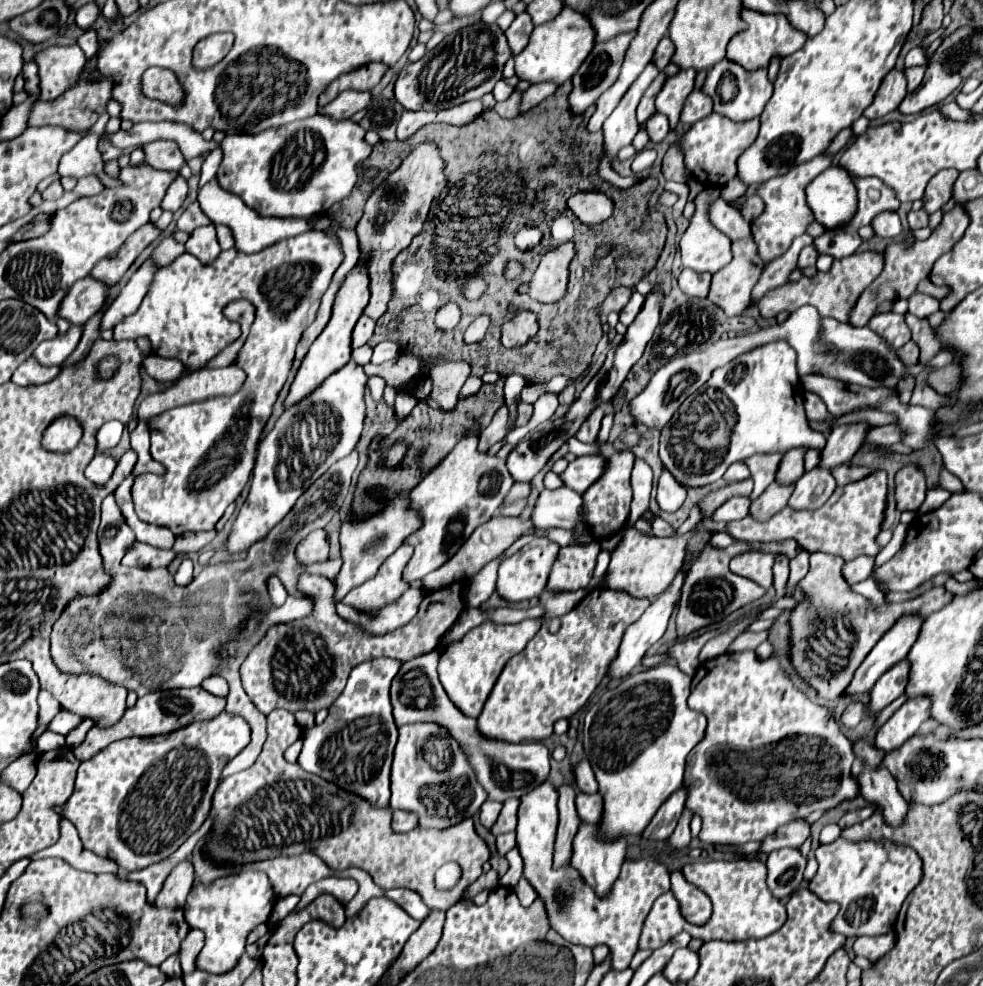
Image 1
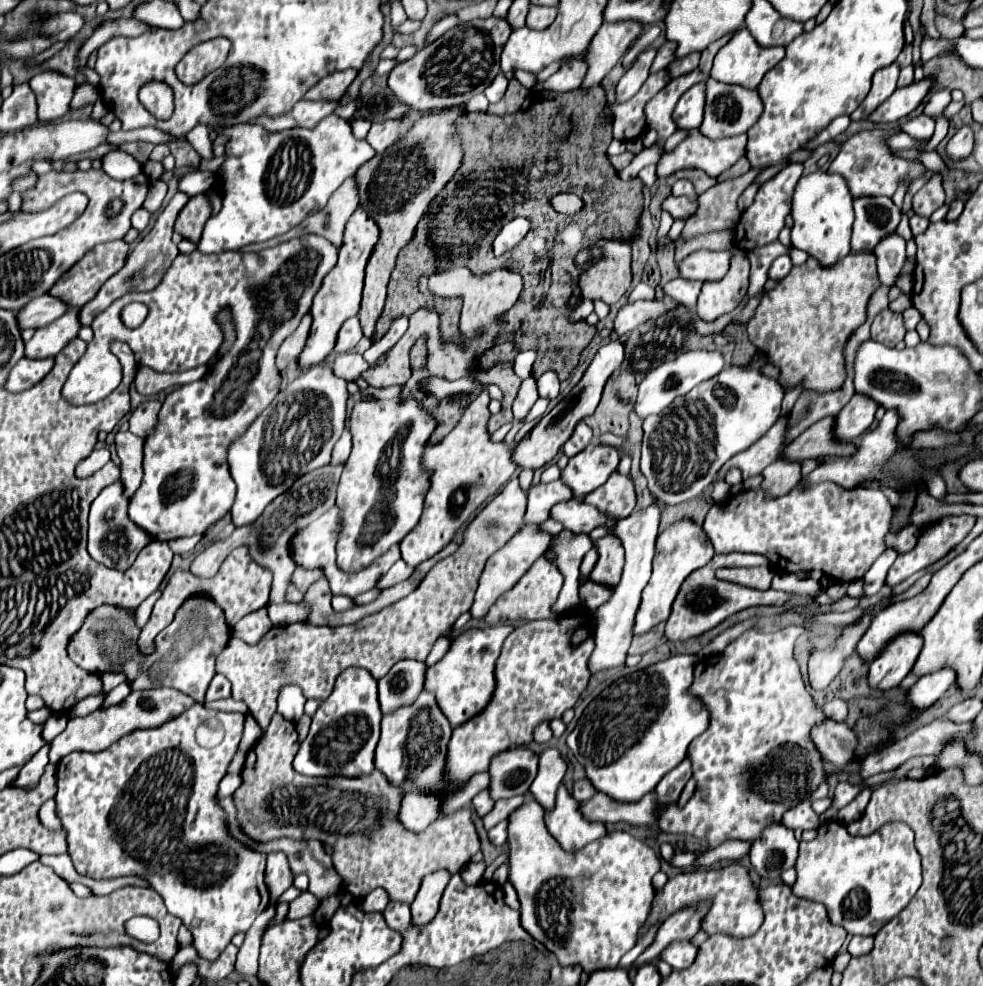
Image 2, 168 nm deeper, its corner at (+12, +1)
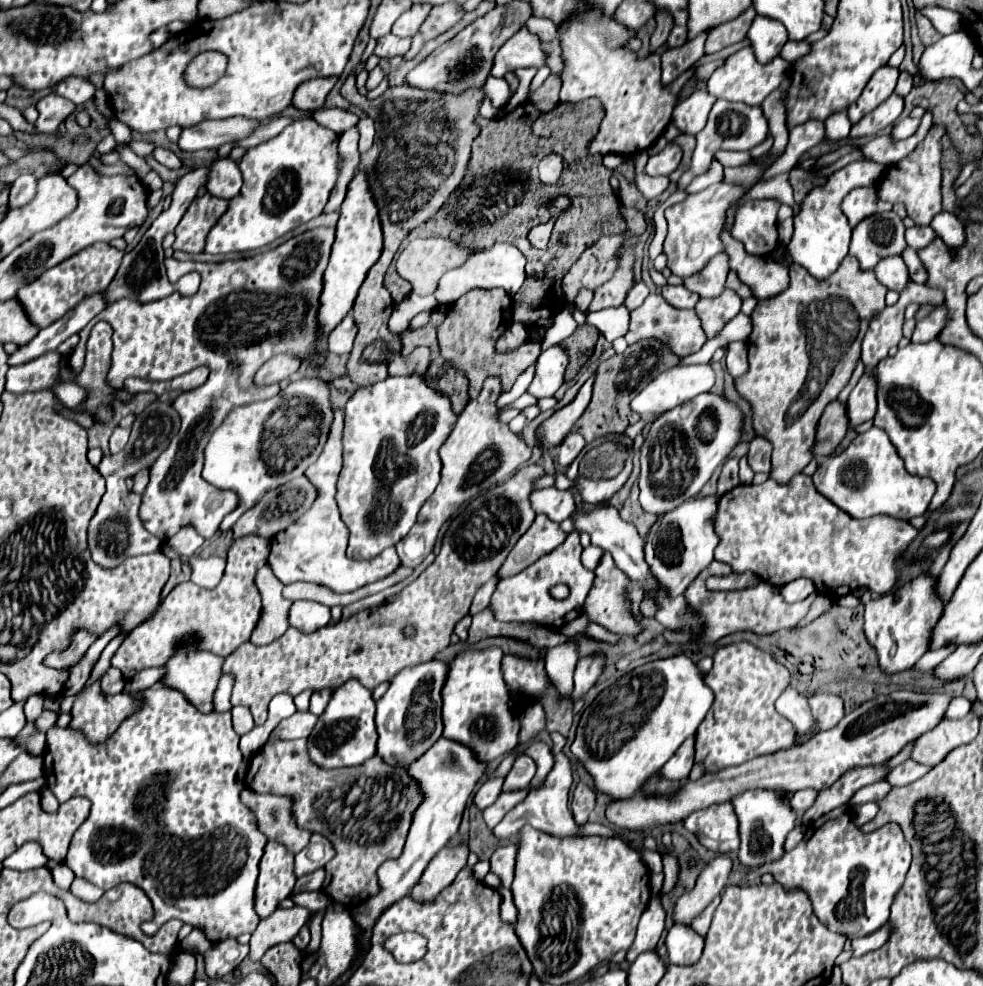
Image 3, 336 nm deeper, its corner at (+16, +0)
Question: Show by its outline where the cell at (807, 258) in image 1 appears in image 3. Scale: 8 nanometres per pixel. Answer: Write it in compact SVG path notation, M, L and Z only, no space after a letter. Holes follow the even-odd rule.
M733 207L728 209L726 224L720 234L724 252L730 256L730 268L738 272L740 280L752 288L758 300L780 294L788 286L788 268L770 258L748 256L744 245L729 233L735 210Z

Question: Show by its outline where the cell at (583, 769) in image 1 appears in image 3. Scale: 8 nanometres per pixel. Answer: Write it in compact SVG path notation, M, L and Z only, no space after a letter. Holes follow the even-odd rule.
M586 784L576 786L574 796L572 796L572 812L578 824L584 824L588 820L588 814L594 808L594 800L596 800L596 792L592 788L588 788Z

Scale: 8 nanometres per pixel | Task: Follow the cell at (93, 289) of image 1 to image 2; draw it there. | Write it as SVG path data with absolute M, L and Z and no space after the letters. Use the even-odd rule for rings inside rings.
M42 295L42 297L32 299L20 311L16 311L16 323L18 323L20 331L40 329L44 325L50 325L54 319L58 319L66 311L68 311L68 307L64 307L64 303L60 303L60 299Z

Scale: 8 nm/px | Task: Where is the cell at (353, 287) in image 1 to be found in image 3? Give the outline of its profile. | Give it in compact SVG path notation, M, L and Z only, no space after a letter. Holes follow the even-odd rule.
M358 172L352 184L348 184L348 194L346 200L342 202L340 220L336 226L336 240L332 246L328 268L324 272L324 288L320 294L320 308L318 308L318 332L322 336L328 336L352 310L358 288L364 282L370 266L380 258L380 254L382 254L382 228L378 208L372 200L366 176Z

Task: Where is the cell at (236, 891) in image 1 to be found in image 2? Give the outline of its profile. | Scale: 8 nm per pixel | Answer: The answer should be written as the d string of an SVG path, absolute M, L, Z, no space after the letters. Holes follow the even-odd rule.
M194 703L192 707L188 707L184 713L180 713L178 717L166 721L160 727L154 729L138 729L132 731L128 735L124 735L118 743L114 743L112 747L108 747L102 753L84 753L84 751L74 751L70 755L66 755L58 765L56 765L56 785L58 785L58 793L56 793L56 813L62 821L62 827L68 831L68 855L72 857L74 869L80 875L92 877L92 879L112 879L112 877L126 877L126 875L136 875L142 877L150 883L150 887L164 899L164 905L168 909L170 915L182 919L182 923L190 929L192 937L194 937L194 947L198 949L200 957L204 959L218 959L220 953L228 947L228 943L232 941L232 937L236 933L246 933L250 929L250 925L254 923L254 919L270 905L268 899L268 889L264 887L264 867L266 867L266 855L248 849L246 845L242 845L240 841L236 841L230 833L228 833L228 823L226 823L226 813L224 809L218 805L216 793L218 793L218 783L220 779L226 775L228 765L232 763L240 739L242 739L242 729L244 729L244 715L242 713L222 713L222 711L210 711L200 703ZM208 717L216 717L220 723L224 723L224 741L218 747L212 749L204 749L196 743L194 739L194 731L196 727L206 721Z

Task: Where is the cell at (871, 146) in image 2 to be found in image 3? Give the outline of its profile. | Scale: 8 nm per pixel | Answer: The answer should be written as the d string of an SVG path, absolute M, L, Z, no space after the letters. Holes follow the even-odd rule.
M876 186L856 188L842 202L842 212L846 214L850 226L856 226L858 220L866 216L872 216L876 212L886 212L886 210L892 210L892 204L876 196Z

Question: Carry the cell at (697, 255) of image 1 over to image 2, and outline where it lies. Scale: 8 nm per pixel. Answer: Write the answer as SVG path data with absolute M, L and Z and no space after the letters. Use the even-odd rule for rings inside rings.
M732 249L726 251L694 251L680 263L680 277L688 281L720 281L728 269L732 259Z

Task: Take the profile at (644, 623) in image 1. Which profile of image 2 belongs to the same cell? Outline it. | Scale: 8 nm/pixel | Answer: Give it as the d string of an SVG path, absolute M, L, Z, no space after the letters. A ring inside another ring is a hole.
M680 519L672 525L668 525L656 539L656 555L652 561L652 577L642 591L642 603L640 603L640 609L636 613L634 635L642 635L642 633L650 631L654 625L658 625L660 621L666 621L684 579L692 571L704 567L714 555L714 547L710 543L710 539L702 531L702 527L696 525L692 519Z

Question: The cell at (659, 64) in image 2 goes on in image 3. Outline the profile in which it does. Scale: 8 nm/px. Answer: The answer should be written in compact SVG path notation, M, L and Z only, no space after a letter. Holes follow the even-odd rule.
M700 34L692 42L686 42L684 46L668 48L662 54L662 82L670 84L682 72L694 66L696 60L704 54L704 42L706 42L706 34Z

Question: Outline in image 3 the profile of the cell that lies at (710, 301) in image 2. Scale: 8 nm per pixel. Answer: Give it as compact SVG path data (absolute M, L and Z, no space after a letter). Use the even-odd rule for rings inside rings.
M724 288L722 296L716 296L712 300L700 298L694 310L702 320L702 328L706 336L708 338L716 336L724 328L724 324L740 312L740 304L742 304L742 298L732 288Z

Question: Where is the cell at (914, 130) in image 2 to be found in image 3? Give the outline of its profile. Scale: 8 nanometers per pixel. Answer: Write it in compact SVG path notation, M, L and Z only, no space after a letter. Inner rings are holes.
M926 112L922 116L920 128L906 140L894 140L890 134L878 134L874 138L870 138L870 142L866 146L862 146L862 152L868 160L872 162L886 162L886 164L896 164L900 162L904 156L908 156L930 132L934 124L933 116L930 112Z

